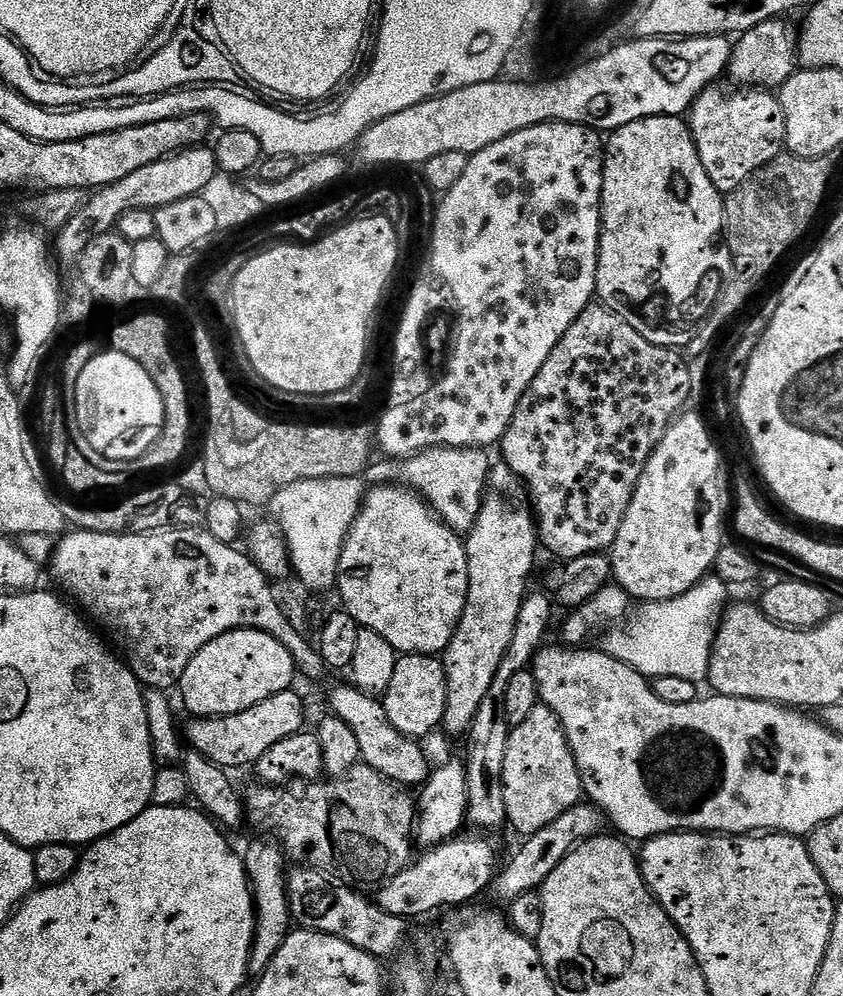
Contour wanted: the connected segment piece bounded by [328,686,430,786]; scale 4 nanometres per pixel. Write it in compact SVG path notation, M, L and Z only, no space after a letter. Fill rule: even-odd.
M355 686L336 688L328 696L331 715L339 718L354 732L358 740L358 750L363 763L368 764L376 772L381 772L388 780L401 786L423 785L430 775L430 763L424 757L417 741L410 736L403 736L394 730L392 724L384 717L384 705L375 696L367 696L359 692Z

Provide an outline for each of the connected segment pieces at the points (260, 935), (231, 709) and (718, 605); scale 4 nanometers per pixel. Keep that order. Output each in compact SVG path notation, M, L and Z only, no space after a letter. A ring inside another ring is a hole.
M256 838L256 841L249 846L248 853L243 853L242 859L244 868L248 871L248 883L252 886L252 898L256 910L256 931L252 938L252 952L248 956L248 970L253 977L258 978L268 969L274 954L278 954L282 942L288 936L294 924L292 912L288 909L288 880L286 877L286 867L284 868L286 857L283 851L271 839Z
M239 628L202 646L186 666L178 685L178 693L193 712L191 715L196 718L233 716L258 706L258 702L266 702L274 694L289 691L298 669L284 640L274 637L269 632Z
M709 574L678 598L641 603L636 616L634 612L619 626L603 633L602 651L645 678L707 681L712 644L729 603L728 588L719 575Z

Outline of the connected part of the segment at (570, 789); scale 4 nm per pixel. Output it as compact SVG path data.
M548 708L530 710L530 718L509 731L500 786L504 790L507 823L513 824L524 838L533 836L542 826L549 827L554 818L581 803L580 771L559 718Z

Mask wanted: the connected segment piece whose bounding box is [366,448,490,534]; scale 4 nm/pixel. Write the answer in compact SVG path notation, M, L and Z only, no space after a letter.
M426 448L407 458L377 459L367 469L366 480L372 486L403 486L411 490L450 531L467 534L480 513L480 499L488 477L490 460L484 456L487 455L483 451L474 448Z

